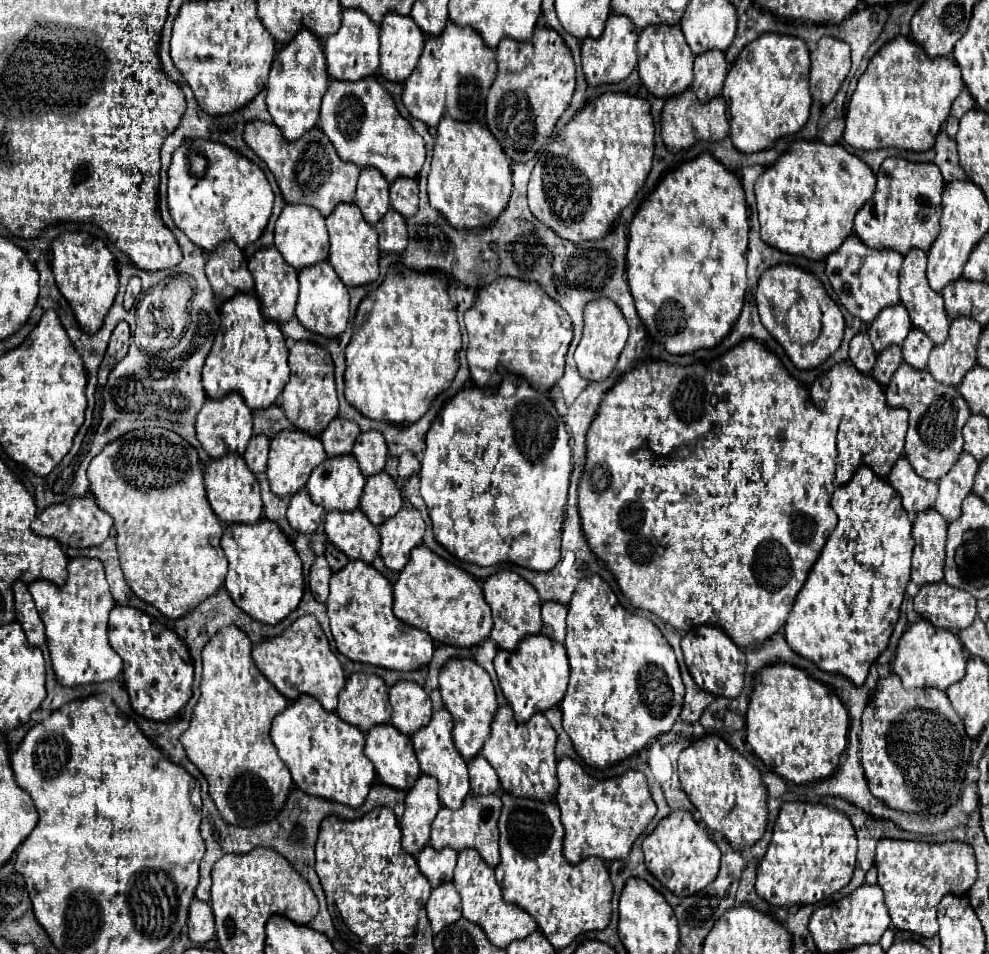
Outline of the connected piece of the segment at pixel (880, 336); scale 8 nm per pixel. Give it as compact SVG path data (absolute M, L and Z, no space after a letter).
M898 303L878 313L878 317L868 327L868 335L878 353L888 345L900 345L910 329L912 329L912 321L908 317L908 311L906 307L902 307L902 303Z

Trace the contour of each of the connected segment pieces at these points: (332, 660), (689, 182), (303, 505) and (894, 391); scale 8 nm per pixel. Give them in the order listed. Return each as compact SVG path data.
M314 615L298 617L282 635L266 639L252 649L252 659L264 677L288 699L296 699L306 693L322 703L326 711L336 709L338 693L344 687L344 669L338 657L332 653L330 643Z
M702 153L694 157L692 161L682 163L674 171L670 171L666 177L660 179L658 187L652 191L652 195L640 205L638 213L634 215L630 223L630 241L628 241L626 254L626 275L632 297L636 301L638 315L642 323L646 325L648 333L652 339L662 343L670 353L674 355L684 355L684 353L694 353L696 349L708 349L718 345L728 333L734 321L738 319L742 305L744 305L744 293L746 293L746 251L748 251L748 207L744 199L744 189L740 179L730 173L718 159L714 159L710 153Z
M306 489L298 491L298 495L294 495L290 499L290 505L288 505L288 521L290 525L296 529L296 531L302 531L302 533L314 533L322 521L324 521L324 515L326 511L322 507L318 507Z
M902 363L894 371L888 387L886 401L892 407L906 407L910 413L910 427L906 433L906 459L914 471L930 481L938 481L962 453L962 427L970 417L968 403L962 399L956 387L938 383L928 369L914 369Z

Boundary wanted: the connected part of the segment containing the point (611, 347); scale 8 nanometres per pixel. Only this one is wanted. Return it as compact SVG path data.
M610 299L590 301L584 307L584 333L582 333L582 339L574 353L574 361L578 365L580 375L588 381L606 379L612 373L612 369L618 361L618 355L622 353L622 349L626 345L626 339L628 339L628 323L626 323L622 311L618 311L618 305Z

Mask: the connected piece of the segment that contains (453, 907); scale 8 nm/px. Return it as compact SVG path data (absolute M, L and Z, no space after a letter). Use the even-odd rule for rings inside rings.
M442 883L440 887L432 889L432 895L426 903L426 911L432 925L432 933L440 933L444 927L458 921L462 917L462 911L460 911L460 895L454 883Z

